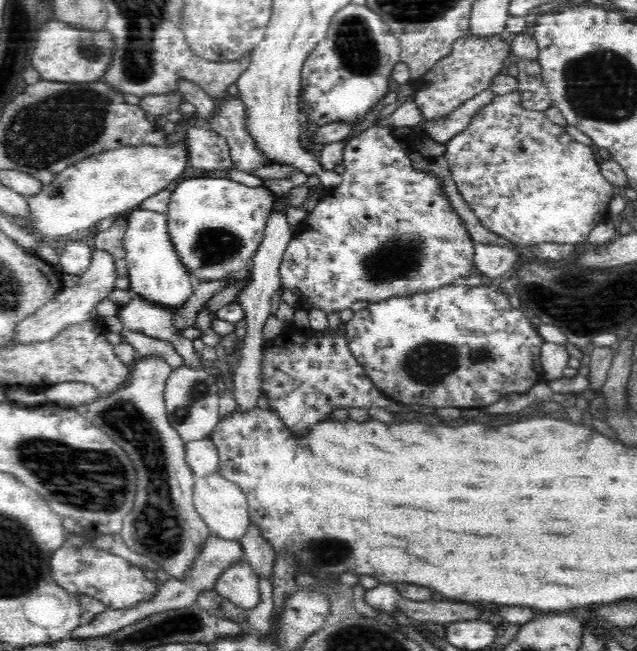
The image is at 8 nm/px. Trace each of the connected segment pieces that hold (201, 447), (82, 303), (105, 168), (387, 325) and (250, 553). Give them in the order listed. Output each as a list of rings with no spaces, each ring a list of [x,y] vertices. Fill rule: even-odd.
[[[208,437],[185,443],[185,459],[196,478],[218,471],[219,454]]]
[[[94,248],[88,271],[81,275],[80,282],[72,288],[63,287],[51,301],[41,306],[34,314],[22,319],[20,324],[16,325],[13,342],[28,344],[28,342],[52,340],[61,330],[72,324],[84,324],[92,318],[99,317],[96,306],[115,289],[116,277],[116,265],[112,253]]]
[[[186,140],[177,141],[173,145],[166,144],[166,146],[148,146],[147,144],[122,146],[89,156],[59,172],[49,183],[41,183],[41,189],[37,193],[25,196],[29,210],[27,214],[28,227],[38,237],[48,240],[50,238],[54,240],[54,236],[68,236],[72,232],[78,233],[80,230],[90,233],[102,218],[108,218],[112,214],[118,215],[126,210],[134,210],[143,200],[164,190],[170,182],[174,182],[184,172],[188,164]]]
[[[463,281],[453,284],[446,284],[436,290],[428,292],[416,292],[410,296],[392,297],[377,303],[369,303],[366,308],[357,311],[352,318],[345,323],[345,337],[349,349],[355,356],[358,364],[366,371],[369,379],[390,399],[404,404],[424,404],[424,406],[454,406],[454,408],[478,408],[498,402],[500,398],[508,394],[524,394],[537,382],[544,380],[542,365],[540,364],[540,349],[545,339],[540,336],[536,328],[532,327],[528,316],[520,309],[520,306],[513,301],[513,297],[501,293],[496,285],[466,286]]]
[[[253,524],[248,526],[247,534],[239,540],[244,550],[246,562],[260,578],[271,578],[276,553],[262,537],[262,531]]]

